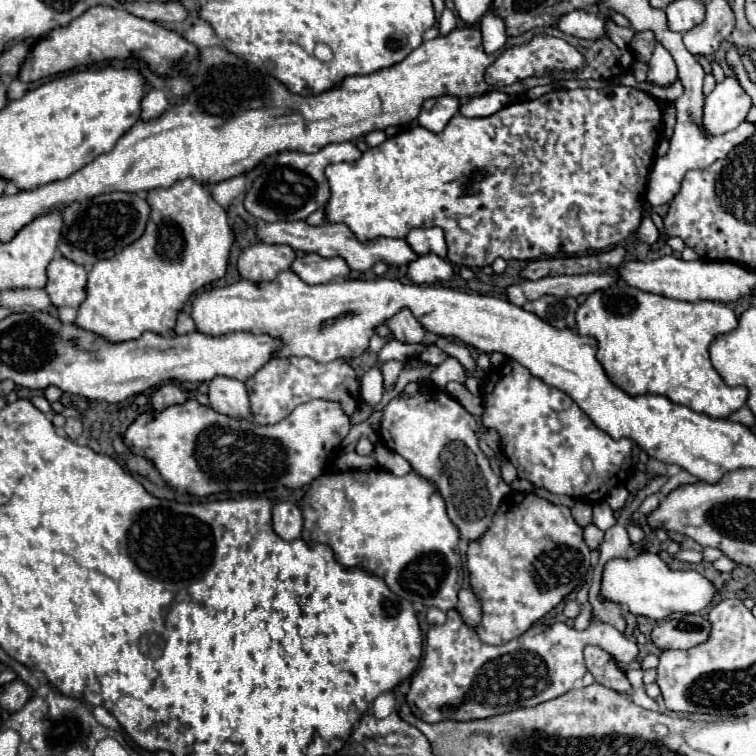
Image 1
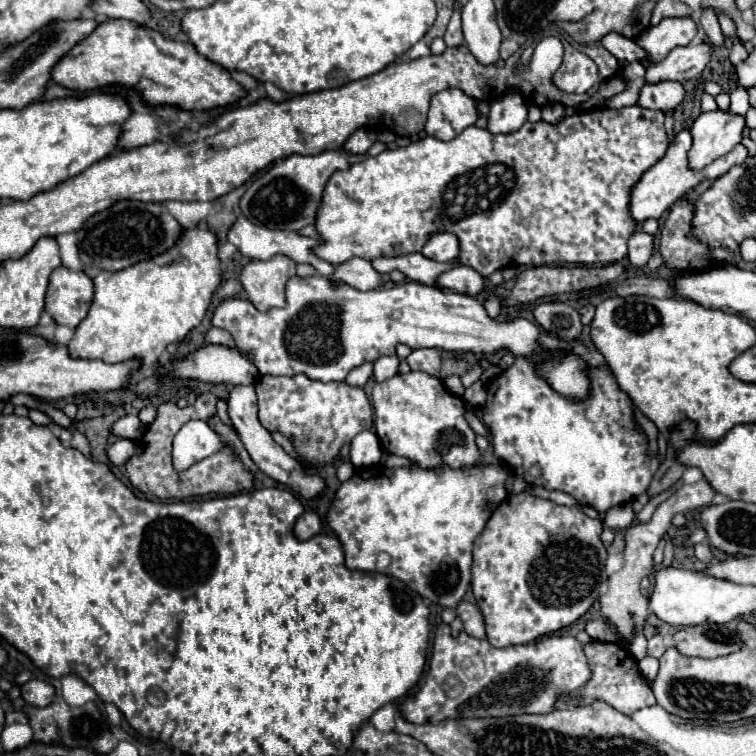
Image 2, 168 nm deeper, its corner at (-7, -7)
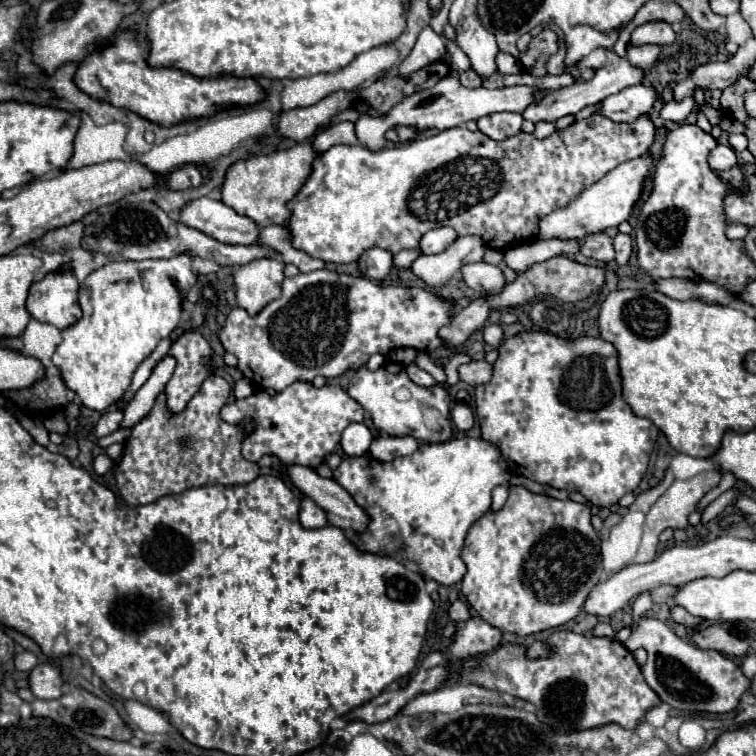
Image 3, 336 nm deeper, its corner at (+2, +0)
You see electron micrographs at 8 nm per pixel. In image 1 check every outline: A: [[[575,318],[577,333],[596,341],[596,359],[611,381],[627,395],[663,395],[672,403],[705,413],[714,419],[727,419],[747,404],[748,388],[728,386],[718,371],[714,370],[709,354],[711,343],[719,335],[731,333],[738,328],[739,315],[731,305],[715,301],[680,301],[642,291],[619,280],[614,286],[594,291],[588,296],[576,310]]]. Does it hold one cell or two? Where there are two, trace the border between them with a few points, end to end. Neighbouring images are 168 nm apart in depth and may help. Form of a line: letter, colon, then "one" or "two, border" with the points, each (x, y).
A: one

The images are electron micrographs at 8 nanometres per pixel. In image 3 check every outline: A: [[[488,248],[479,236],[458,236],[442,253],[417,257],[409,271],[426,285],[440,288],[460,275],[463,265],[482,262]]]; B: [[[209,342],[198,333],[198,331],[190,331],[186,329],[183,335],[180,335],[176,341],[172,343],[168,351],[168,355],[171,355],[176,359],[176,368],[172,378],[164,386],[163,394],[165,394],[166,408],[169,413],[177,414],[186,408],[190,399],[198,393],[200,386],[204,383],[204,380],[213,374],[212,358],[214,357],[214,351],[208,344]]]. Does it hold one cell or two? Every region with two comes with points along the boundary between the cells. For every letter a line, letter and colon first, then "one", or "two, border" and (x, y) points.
A: one
B: one

